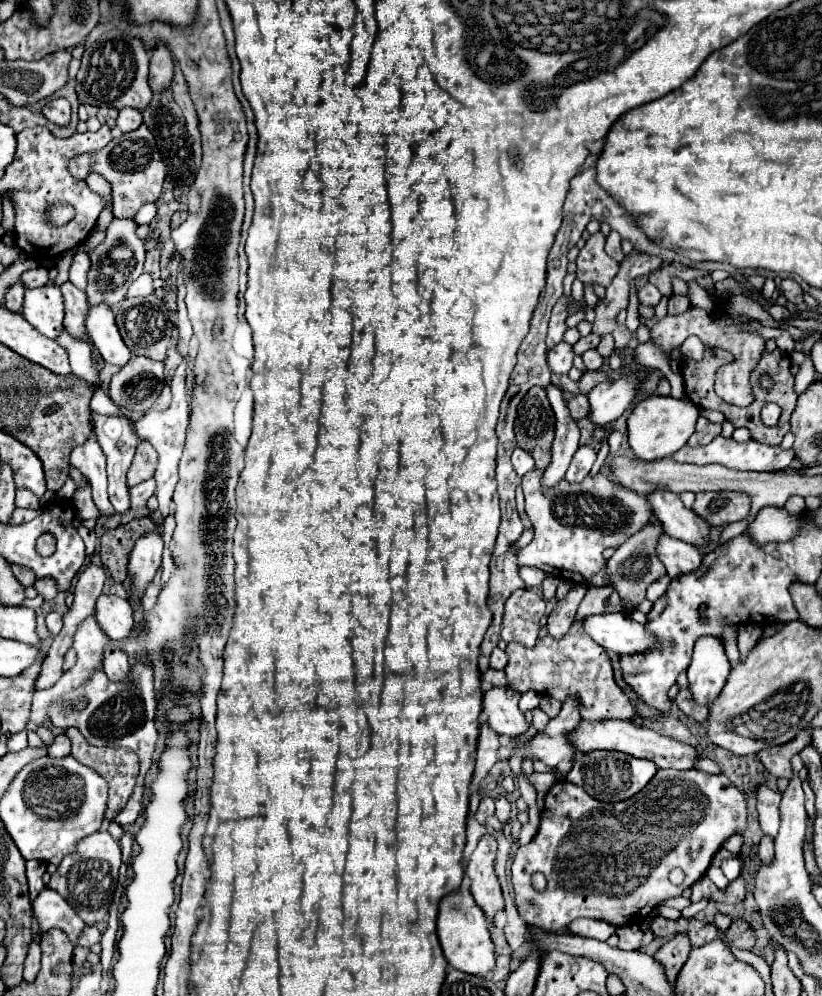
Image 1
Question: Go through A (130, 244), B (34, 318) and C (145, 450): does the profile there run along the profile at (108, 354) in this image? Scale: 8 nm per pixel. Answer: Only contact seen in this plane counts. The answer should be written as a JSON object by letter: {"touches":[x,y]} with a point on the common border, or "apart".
{"A":{"touches":[102,303]},"B":"apart","C":"apart"}

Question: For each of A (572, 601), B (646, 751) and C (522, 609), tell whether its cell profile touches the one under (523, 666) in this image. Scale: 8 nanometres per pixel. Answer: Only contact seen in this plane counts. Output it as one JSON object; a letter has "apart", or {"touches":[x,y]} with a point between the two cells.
{"A":{"touches":[561,637]},"B":{"touches":[606,720]},"C":{"touches":[524,645]}}

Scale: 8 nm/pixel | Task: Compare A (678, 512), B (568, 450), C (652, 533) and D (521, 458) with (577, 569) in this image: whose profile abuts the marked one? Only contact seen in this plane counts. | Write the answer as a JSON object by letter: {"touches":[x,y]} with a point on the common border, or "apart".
{"A":{"touches":[651,505]},"B":{"touches":[550,484]},"C":{"touches":[630,536]},"D":{"touches":[528,471]}}

